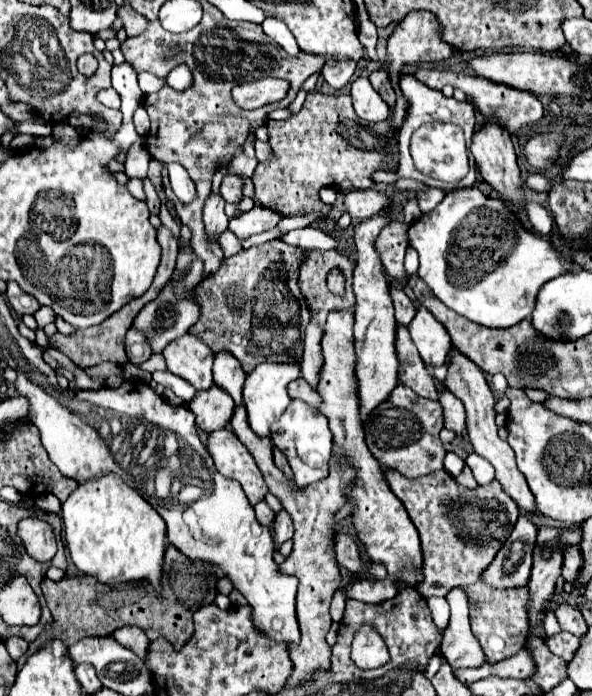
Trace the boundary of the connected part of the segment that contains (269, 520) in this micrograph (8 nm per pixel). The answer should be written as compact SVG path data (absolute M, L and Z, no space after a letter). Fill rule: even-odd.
M260 501L258 505L254 505L254 511L256 511L256 519L260 521L260 525L266 525L270 527L274 523L274 511L266 505L266 501Z

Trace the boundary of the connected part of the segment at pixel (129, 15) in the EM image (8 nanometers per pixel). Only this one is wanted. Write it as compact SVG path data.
M128 7L128 9L120 9L120 11L118 11L118 17L124 21L124 29L126 29L128 37L140 35L148 23L146 18L142 15L138 15L136 11L132 11L130 7Z

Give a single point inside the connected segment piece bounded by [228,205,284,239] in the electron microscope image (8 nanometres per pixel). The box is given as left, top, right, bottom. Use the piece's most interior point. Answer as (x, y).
(260, 219)

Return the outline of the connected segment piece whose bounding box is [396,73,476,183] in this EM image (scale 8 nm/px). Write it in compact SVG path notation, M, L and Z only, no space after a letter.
M410 73L402 75L402 79L400 79L398 83L400 83L402 95L404 95L406 101L408 101L408 109L406 109L406 119L404 119L404 123L402 123L402 127L400 127L400 133L398 133L398 139L400 139L400 165L398 165L396 175L398 175L398 177L416 179L416 181L426 183L426 179L430 179L430 177L418 173L418 169L416 169L414 163L412 163L410 149L408 149L408 147L410 147L410 135L412 135L422 123L448 121L448 123L456 123L456 125L460 125L460 127L464 129L466 143L470 146L472 142L472 133L474 133L474 129L476 129L476 111L474 111L474 105L472 105L470 101L460 103L460 101L456 101L454 97L444 97L440 91L426 87L424 83L420 83L420 81L418 81L414 75L410 75Z

